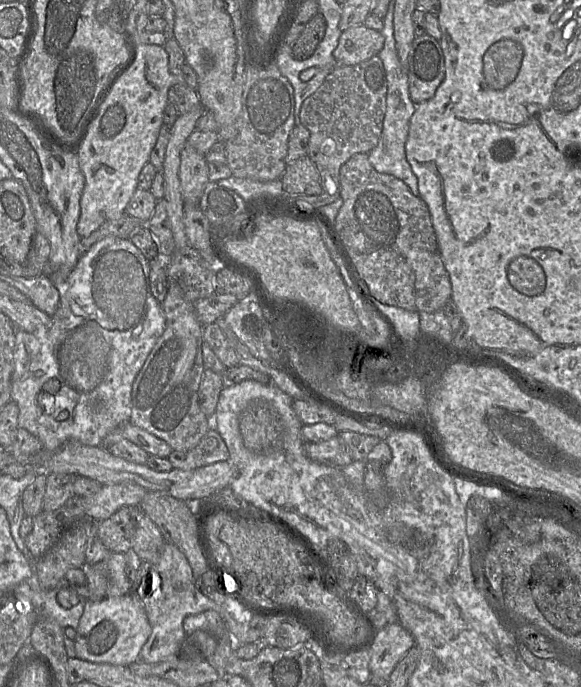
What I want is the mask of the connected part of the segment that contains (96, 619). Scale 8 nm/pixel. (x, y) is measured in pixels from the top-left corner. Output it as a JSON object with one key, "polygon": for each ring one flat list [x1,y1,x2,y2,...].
{"polygon":[[131,595,107,596,100,601,87,600,76,628,76,658,94,663,128,666,139,659,141,648,151,634,144,606]]}

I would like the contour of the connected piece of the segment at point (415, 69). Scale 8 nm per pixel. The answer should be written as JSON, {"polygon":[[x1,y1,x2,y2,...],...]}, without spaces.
{"polygon":[[424,34,416,36,409,54,409,95,417,106,434,97,445,77,445,59,440,41]]}

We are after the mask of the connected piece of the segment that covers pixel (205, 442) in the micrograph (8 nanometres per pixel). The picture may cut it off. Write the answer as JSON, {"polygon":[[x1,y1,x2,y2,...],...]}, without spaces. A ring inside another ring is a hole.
{"polygon":[[209,429,200,442,188,451,173,450,168,456,173,468,192,470,229,459,228,448,215,429]]}

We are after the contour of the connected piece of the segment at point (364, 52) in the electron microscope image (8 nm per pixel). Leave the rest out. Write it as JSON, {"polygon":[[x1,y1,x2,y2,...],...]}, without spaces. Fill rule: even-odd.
{"polygon":[[361,24,342,31,333,57,337,66,353,66,378,55,383,46,382,33]]}

